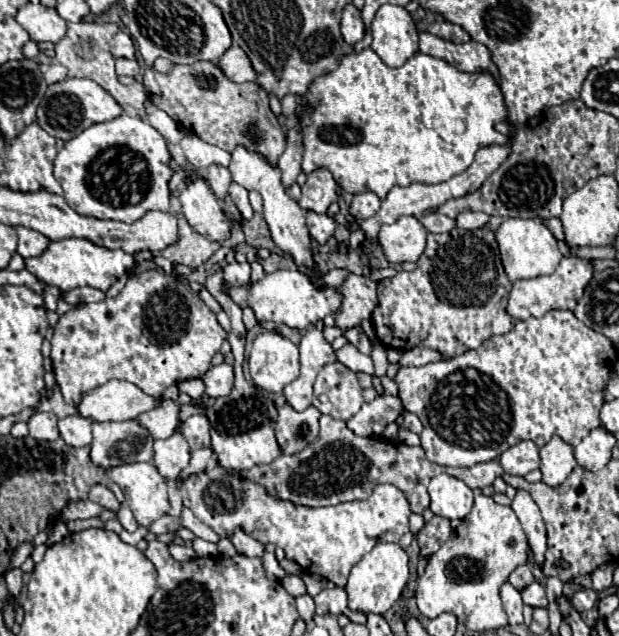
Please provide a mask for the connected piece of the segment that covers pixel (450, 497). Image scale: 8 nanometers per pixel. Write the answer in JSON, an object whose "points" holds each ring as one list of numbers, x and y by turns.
{"points":[[438,475,428,485,430,511,446,519,464,519,472,509,472,489,450,475]]}

